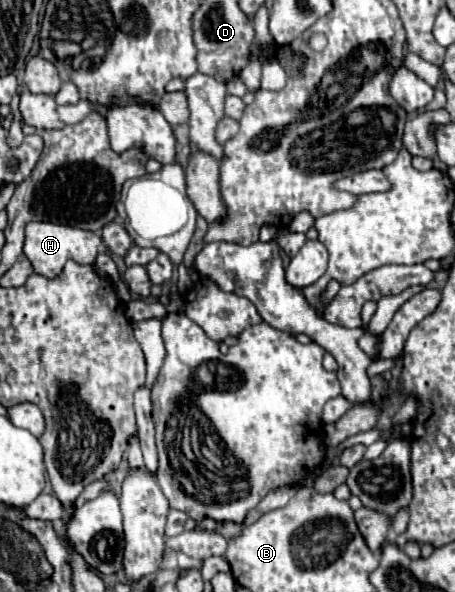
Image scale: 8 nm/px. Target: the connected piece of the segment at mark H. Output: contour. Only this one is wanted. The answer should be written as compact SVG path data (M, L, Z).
M30 222L26 226L24 254L28 256L30 264L34 266L34 272L42 274L46 278L58 276L62 272L66 260L74 260L78 264L94 264L100 246L102 246L102 238L98 238L98 234L94 234L90 230L80 230L74 226L52 224L52 222Z

